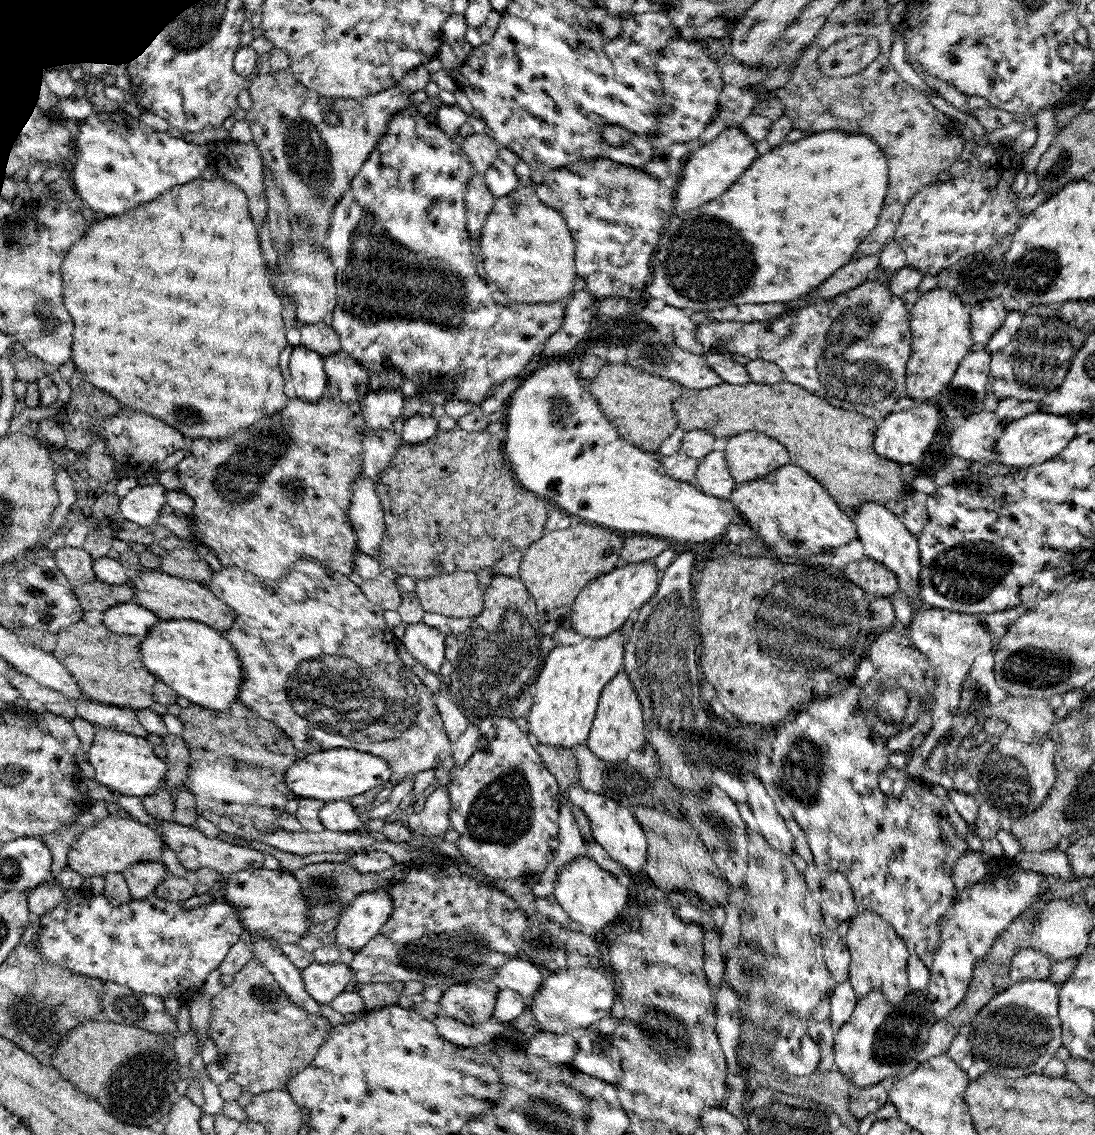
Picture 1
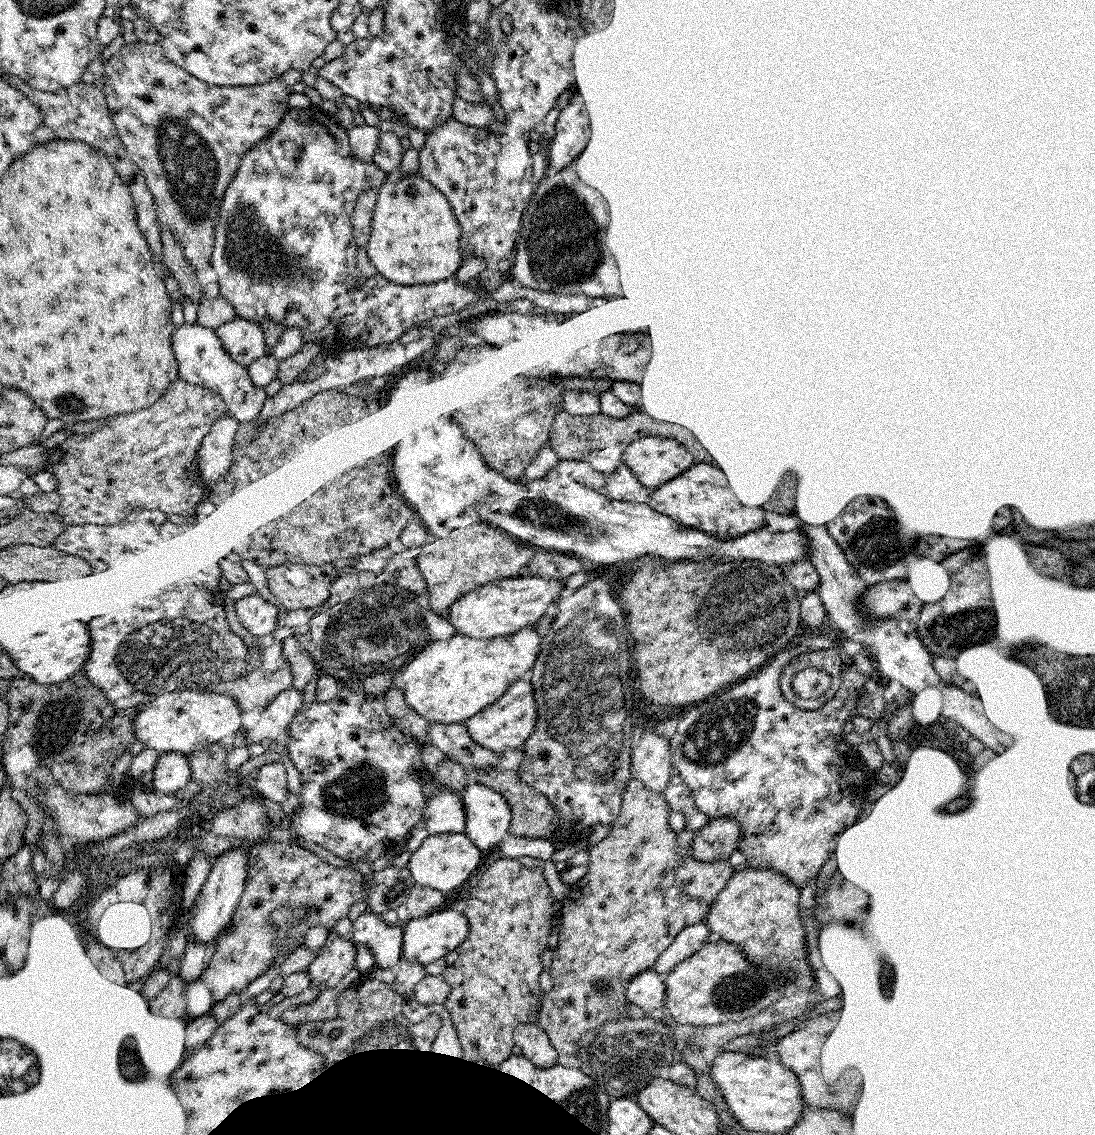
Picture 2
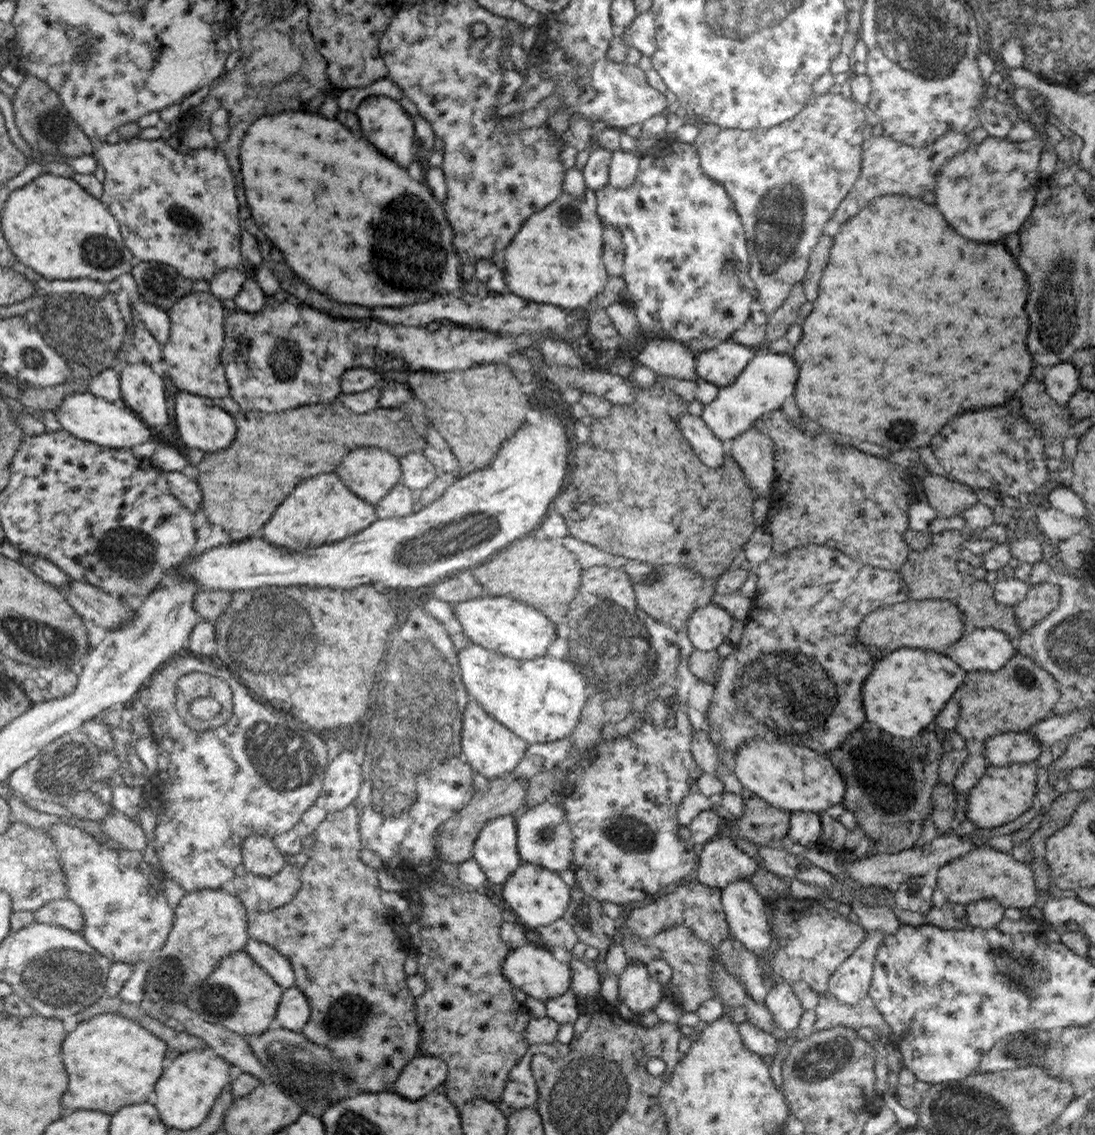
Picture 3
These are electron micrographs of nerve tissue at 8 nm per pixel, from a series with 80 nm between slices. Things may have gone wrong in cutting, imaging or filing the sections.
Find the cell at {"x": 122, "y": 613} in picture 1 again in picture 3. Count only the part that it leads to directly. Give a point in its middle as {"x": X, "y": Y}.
{"x": 985, "y": 650}

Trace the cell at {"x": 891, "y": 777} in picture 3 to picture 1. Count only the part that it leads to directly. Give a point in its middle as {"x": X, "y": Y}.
{"x": 239, "y": 752}

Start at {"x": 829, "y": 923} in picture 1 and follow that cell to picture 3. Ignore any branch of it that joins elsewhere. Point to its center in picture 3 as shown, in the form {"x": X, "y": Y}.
{"x": 259, "y": 856}

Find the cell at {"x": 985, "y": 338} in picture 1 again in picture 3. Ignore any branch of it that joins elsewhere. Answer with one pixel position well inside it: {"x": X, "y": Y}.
{"x": 156, "y": 321}

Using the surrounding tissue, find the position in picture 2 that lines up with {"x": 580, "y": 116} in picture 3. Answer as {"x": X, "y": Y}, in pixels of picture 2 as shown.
{"x": 410, "y": 96}

